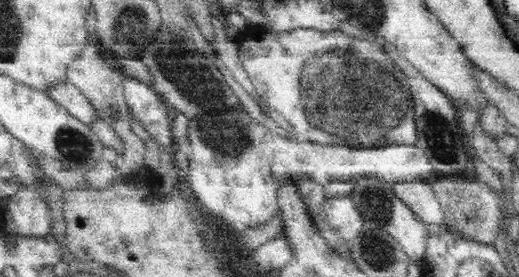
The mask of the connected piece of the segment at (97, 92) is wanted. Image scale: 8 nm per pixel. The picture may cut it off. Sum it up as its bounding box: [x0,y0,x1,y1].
[69,43,150,174]

